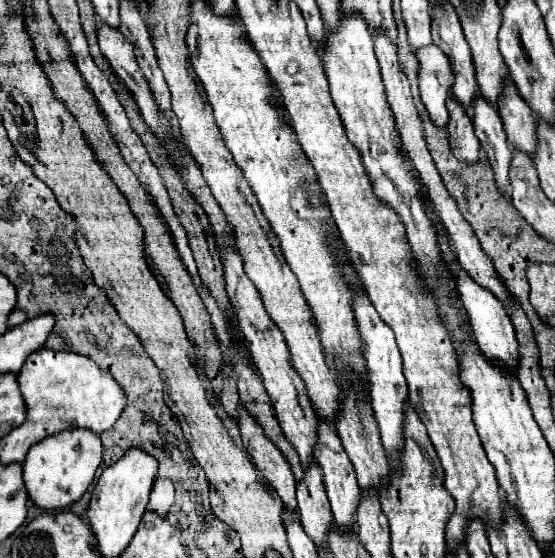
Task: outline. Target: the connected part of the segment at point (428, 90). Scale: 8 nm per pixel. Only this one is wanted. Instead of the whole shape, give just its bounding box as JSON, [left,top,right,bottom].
[415,45,453,127]

